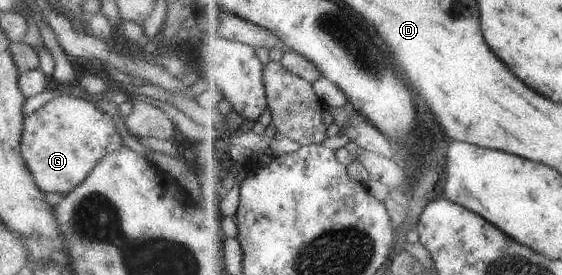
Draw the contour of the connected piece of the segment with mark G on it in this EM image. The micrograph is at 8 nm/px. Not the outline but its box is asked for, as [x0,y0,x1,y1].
[18,89,123,196]

